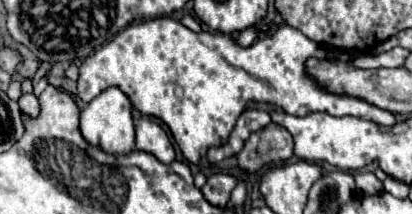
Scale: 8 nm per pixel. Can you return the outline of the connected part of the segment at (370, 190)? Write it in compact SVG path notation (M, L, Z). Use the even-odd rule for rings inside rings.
M354 172L354 180L360 194L380 194L384 190L382 182L372 172Z

